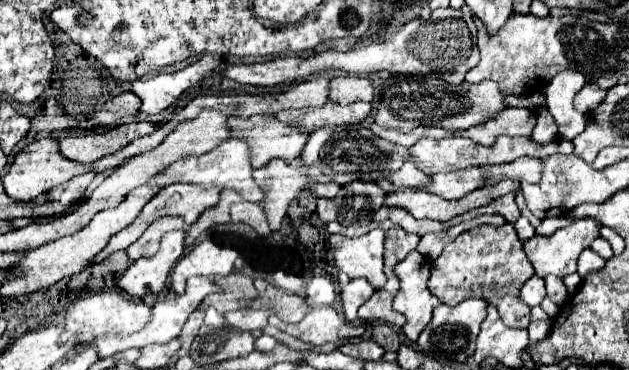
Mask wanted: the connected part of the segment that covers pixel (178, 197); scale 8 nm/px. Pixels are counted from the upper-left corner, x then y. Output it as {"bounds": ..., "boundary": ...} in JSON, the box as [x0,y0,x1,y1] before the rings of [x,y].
{"bounds":[92,183,220,263],"boundary":[[[174,183],[174,185],[168,185],[164,191],[160,191],[160,195],[156,195],[156,199],[152,199],[144,211],[140,211],[140,215],[136,217],[136,221],[132,221],[128,227],[124,227],[118,235],[114,235],[108,243],[108,247],[104,247],[104,251],[100,251],[100,255],[96,255],[96,259],[92,263],[100,263],[104,261],[108,255],[112,255],[114,251],[120,251],[120,249],[128,249],[146,229],[148,225],[158,219],[160,215],[180,215],[184,217],[186,223],[194,223],[206,209],[212,209],[220,199],[220,189],[218,187],[202,187],[202,185],[196,185],[196,183]]]}

